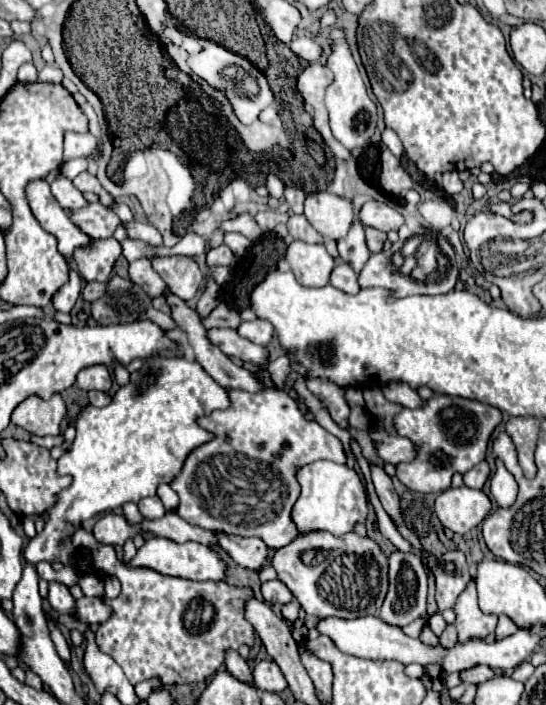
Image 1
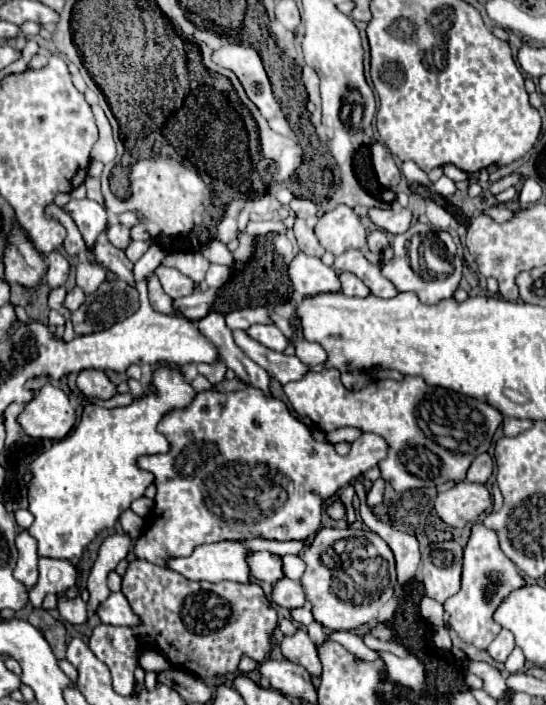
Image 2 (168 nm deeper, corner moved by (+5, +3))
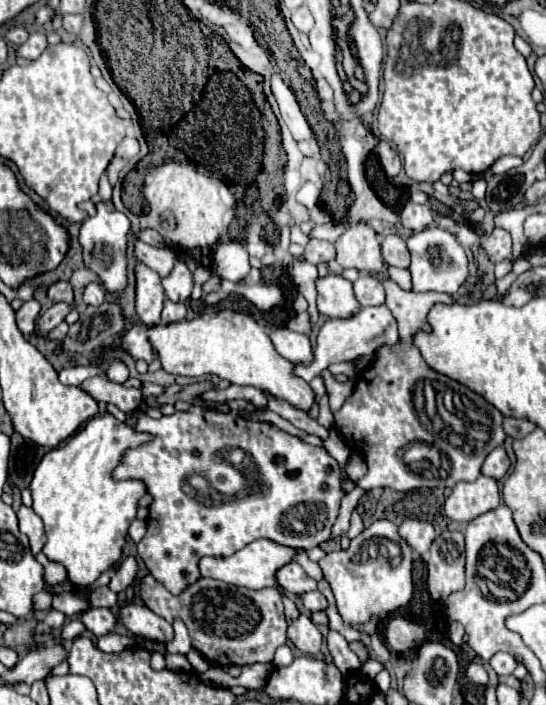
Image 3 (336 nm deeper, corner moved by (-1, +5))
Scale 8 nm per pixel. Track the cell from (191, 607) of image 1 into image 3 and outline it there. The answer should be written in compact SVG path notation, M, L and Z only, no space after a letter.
M148 572L142 578L138 578L138 596L140 596L140 600L144 602L146 608L150 608L154 614L162 616L164 620L174 622L176 618L180 618L188 628L188 634L192 638L192 648L202 652L202 656L212 666L232 666L232 664L246 666L246 664L254 664L254 662L270 664L276 648L286 642L286 628L288 626L286 626L286 620L284 620L282 594L278 592L278 588L250 590L250 588L226 584L226 582L212 580L212 578L198 578L194 584L190 584L180 594L172 594L164 588L164 584L160 584Z

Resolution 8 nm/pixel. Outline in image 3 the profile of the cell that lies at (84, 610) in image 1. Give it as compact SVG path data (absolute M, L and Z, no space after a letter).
M126 602L120 604L120 622L136 636L170 642L172 640L172 624L166 622L162 616L154 614L140 602Z

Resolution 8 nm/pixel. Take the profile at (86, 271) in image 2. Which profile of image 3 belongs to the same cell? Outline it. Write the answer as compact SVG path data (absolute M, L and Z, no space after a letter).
M90 282L84 290L84 302L86 304L92 304L92 306L98 306L100 302L104 302L104 290L98 282Z

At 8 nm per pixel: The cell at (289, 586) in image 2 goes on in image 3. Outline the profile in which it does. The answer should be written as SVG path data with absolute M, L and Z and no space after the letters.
M312 590L312 592L306 592L306 594L300 594L302 598L302 604L306 610L310 612L316 612L316 610L324 610L326 608L326 598L318 592L318 590Z

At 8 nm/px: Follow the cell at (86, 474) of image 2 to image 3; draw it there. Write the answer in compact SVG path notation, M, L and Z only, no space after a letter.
M100 414L90 418L82 430L78 430L64 446L50 450L40 460L30 492L34 498L34 512L42 518L44 530L46 530L46 544L44 554L50 560L62 562L68 570L68 580L78 584L76 588L82 590L86 584L92 584L102 572L106 572L122 554L124 538L128 534L128 526L136 516L136 508L140 498L146 494L146 484L142 480L114 480L112 472L122 462L122 456L126 450L142 446L146 442L154 440L152 434L138 432L132 426L118 422L112 414Z

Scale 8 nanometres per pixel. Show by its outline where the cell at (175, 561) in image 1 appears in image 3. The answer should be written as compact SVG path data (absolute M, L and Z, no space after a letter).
M260 538L260 540L250 542L242 550L234 552L232 556L224 556L224 558L204 556L200 560L198 568L200 568L202 576L222 580L222 582L228 582L228 584L234 584L234 586L246 586L246 588L252 588L252 590L260 590L260 588L266 588L266 586L276 586L276 580L274 580L276 570L280 566L284 566L286 562L290 562L292 556L294 556L292 548L282 546L278 542L272 542L272 540L266 540L266 538Z

